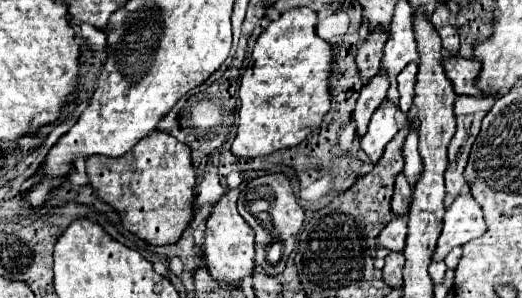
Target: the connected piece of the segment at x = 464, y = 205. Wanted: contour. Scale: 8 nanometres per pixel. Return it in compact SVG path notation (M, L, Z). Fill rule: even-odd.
M461 194L451 208L447 208L443 218L443 232L439 236L433 260L443 260L451 248L463 246L465 242L481 236L485 232L485 220L481 206L471 194Z

